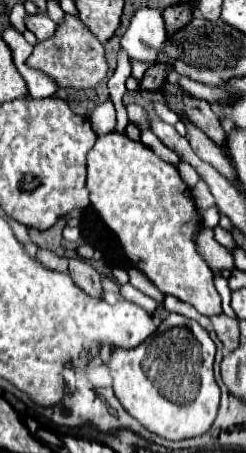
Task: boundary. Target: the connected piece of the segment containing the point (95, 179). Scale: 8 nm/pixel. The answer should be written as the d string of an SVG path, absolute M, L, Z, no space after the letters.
M102 134L88 152L88 190L94 210L118 236L124 254L162 294L190 302L204 316L222 314L222 298L214 286L214 272L192 242L198 222L196 204L174 166L126 134Z

